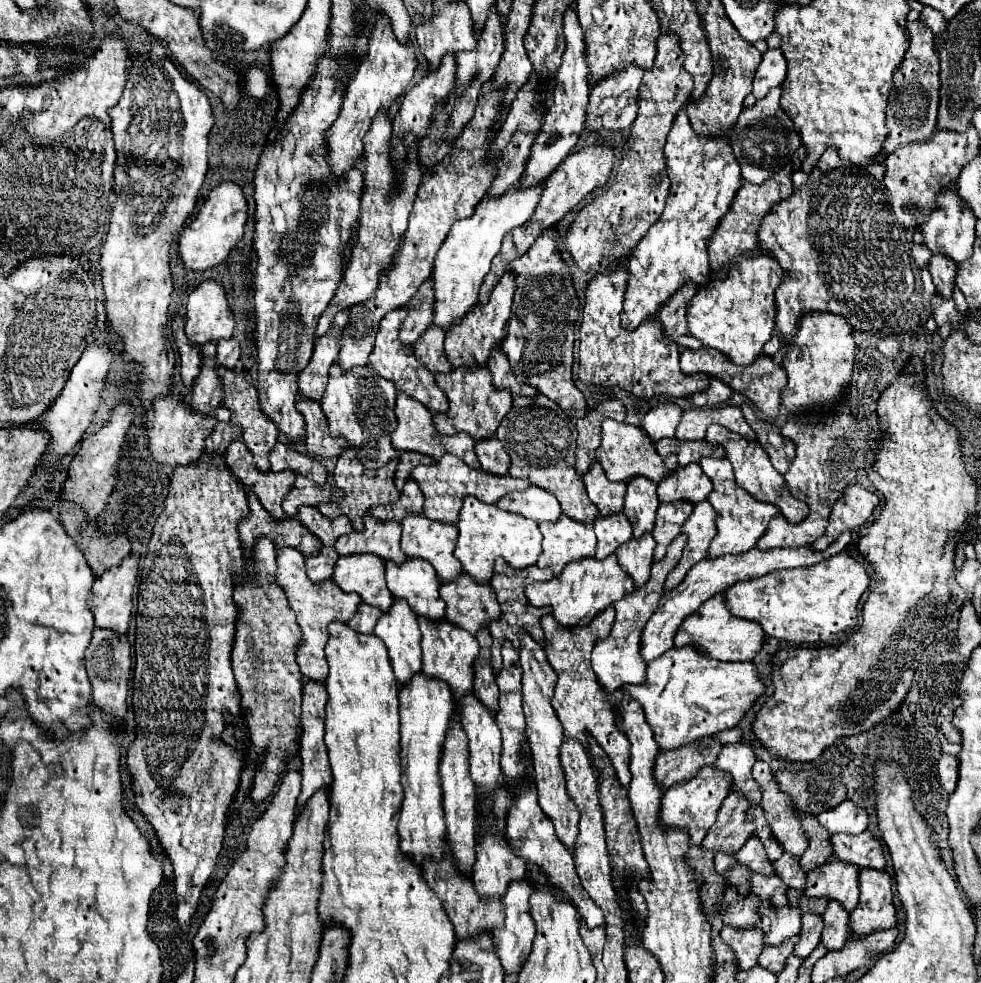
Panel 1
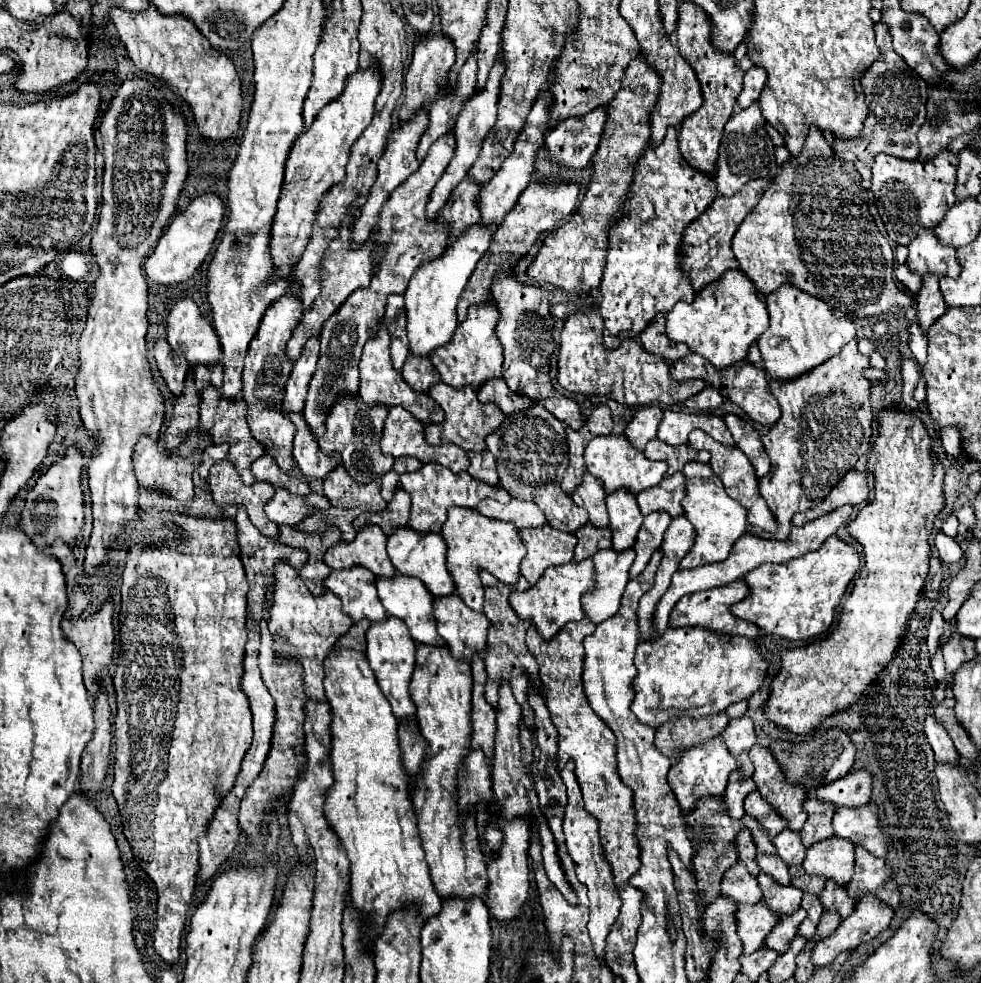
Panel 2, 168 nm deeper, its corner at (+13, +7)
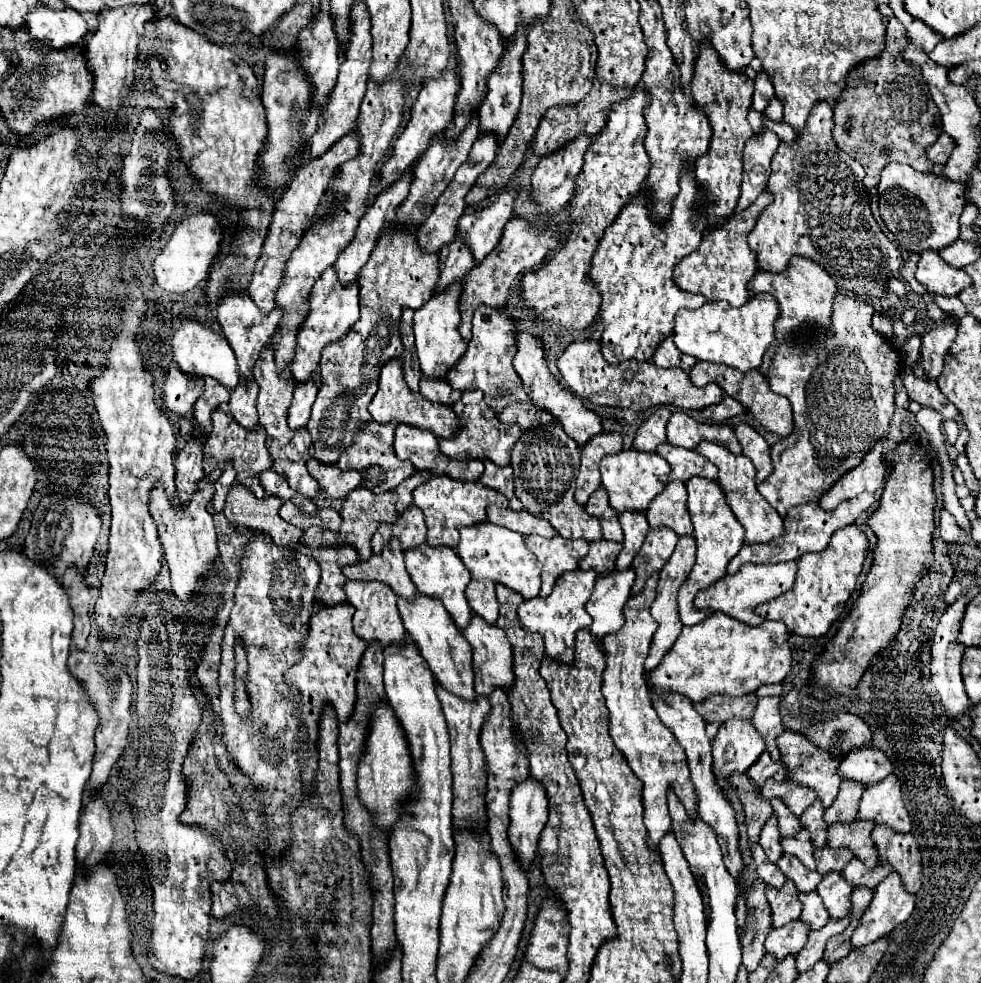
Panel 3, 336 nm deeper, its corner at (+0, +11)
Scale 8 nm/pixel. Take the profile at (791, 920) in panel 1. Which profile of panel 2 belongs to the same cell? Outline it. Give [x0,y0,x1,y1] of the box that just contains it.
[758,874,802,914]

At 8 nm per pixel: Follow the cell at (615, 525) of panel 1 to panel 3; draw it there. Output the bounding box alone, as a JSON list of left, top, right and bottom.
[579,540,623,572]

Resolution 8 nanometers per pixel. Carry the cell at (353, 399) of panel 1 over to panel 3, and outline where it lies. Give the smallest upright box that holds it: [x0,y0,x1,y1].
[337,420,415,494]

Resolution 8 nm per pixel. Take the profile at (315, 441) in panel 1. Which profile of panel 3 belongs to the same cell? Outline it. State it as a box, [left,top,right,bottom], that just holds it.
[307,458,361,500]

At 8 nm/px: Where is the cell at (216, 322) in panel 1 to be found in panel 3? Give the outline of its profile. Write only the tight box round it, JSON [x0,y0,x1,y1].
[173,318,239,388]

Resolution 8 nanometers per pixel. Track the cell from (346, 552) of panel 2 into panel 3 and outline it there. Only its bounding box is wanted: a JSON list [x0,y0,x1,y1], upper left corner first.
[343,538,417,598]

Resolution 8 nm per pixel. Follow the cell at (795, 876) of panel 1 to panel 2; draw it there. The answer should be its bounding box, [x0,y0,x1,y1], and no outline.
[772,828,806,866]

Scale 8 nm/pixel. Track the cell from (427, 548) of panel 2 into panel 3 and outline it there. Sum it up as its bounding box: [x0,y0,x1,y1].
[405,544,471,630]

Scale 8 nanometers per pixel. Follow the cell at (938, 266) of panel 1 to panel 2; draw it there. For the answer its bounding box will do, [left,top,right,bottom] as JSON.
[916,276,946,336]

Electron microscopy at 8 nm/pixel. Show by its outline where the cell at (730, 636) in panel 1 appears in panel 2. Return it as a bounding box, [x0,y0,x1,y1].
[670,580,760,638]

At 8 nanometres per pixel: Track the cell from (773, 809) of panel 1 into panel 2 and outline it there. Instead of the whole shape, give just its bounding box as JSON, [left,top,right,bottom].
[750,746,806,830]

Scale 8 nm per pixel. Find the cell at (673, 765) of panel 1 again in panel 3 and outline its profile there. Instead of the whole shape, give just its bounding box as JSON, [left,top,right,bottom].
[695,694,757,724]

